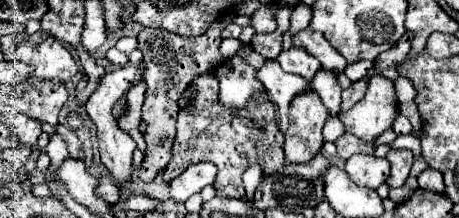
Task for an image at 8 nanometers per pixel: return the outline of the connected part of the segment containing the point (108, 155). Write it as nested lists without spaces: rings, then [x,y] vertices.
[[[129,67],[129,69],[113,69],[113,71],[107,71],[101,79],[99,79],[99,87],[91,93],[91,97],[87,99],[85,103],[85,111],[87,115],[91,117],[91,121],[95,123],[97,127],[97,139],[99,139],[99,153],[101,153],[101,161],[103,165],[109,169],[111,177],[125,185],[125,183],[131,183],[131,175],[133,175],[133,151],[135,151],[135,141],[133,137],[123,131],[119,127],[119,119],[113,115],[113,105],[133,87],[133,81],[135,81],[135,73],[137,69]]]

